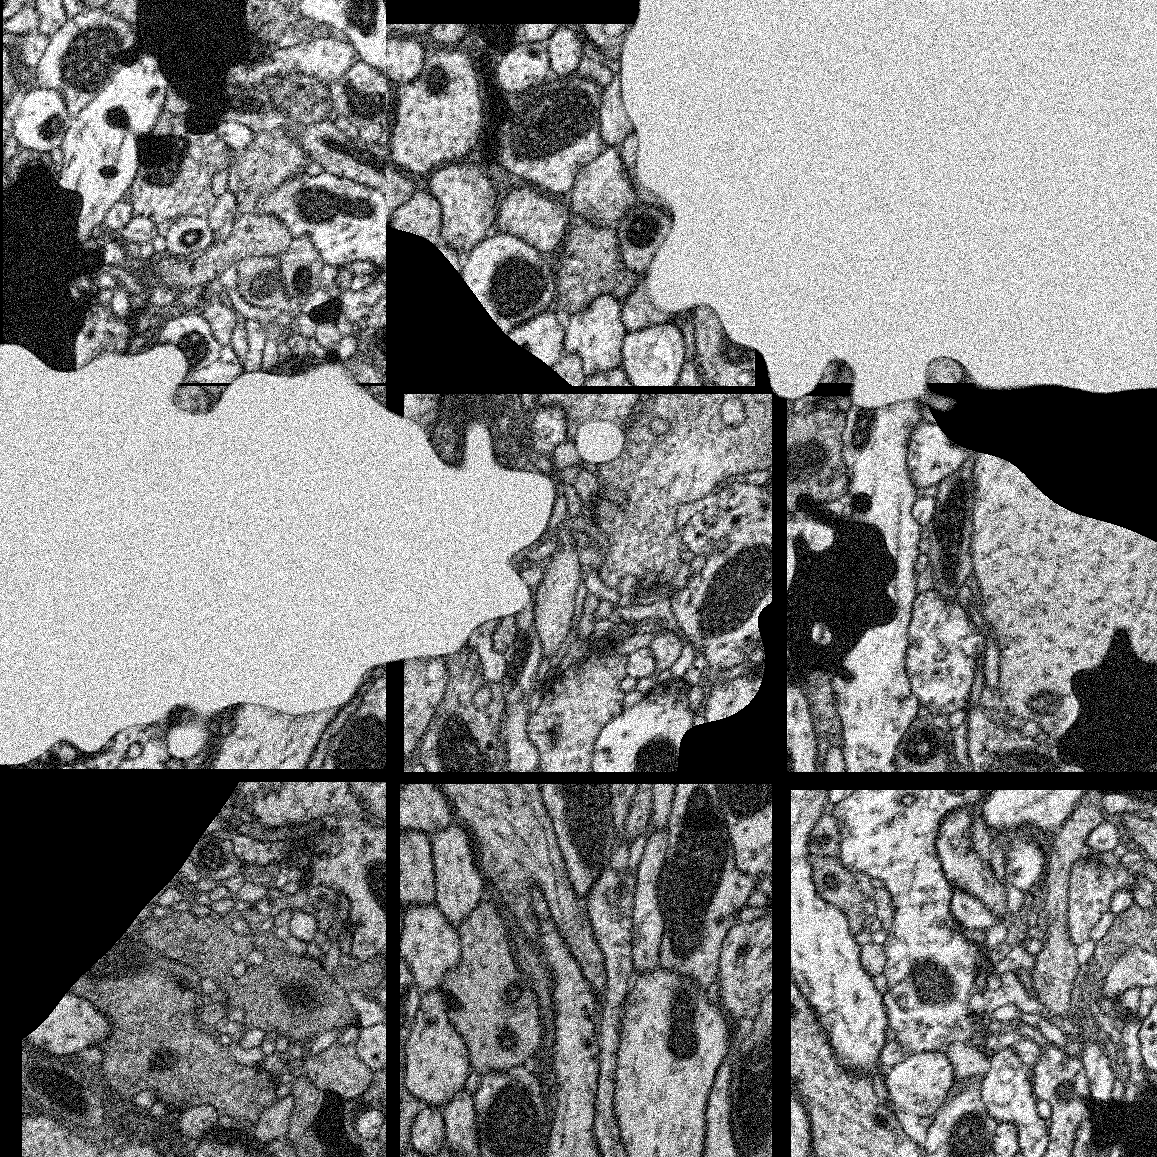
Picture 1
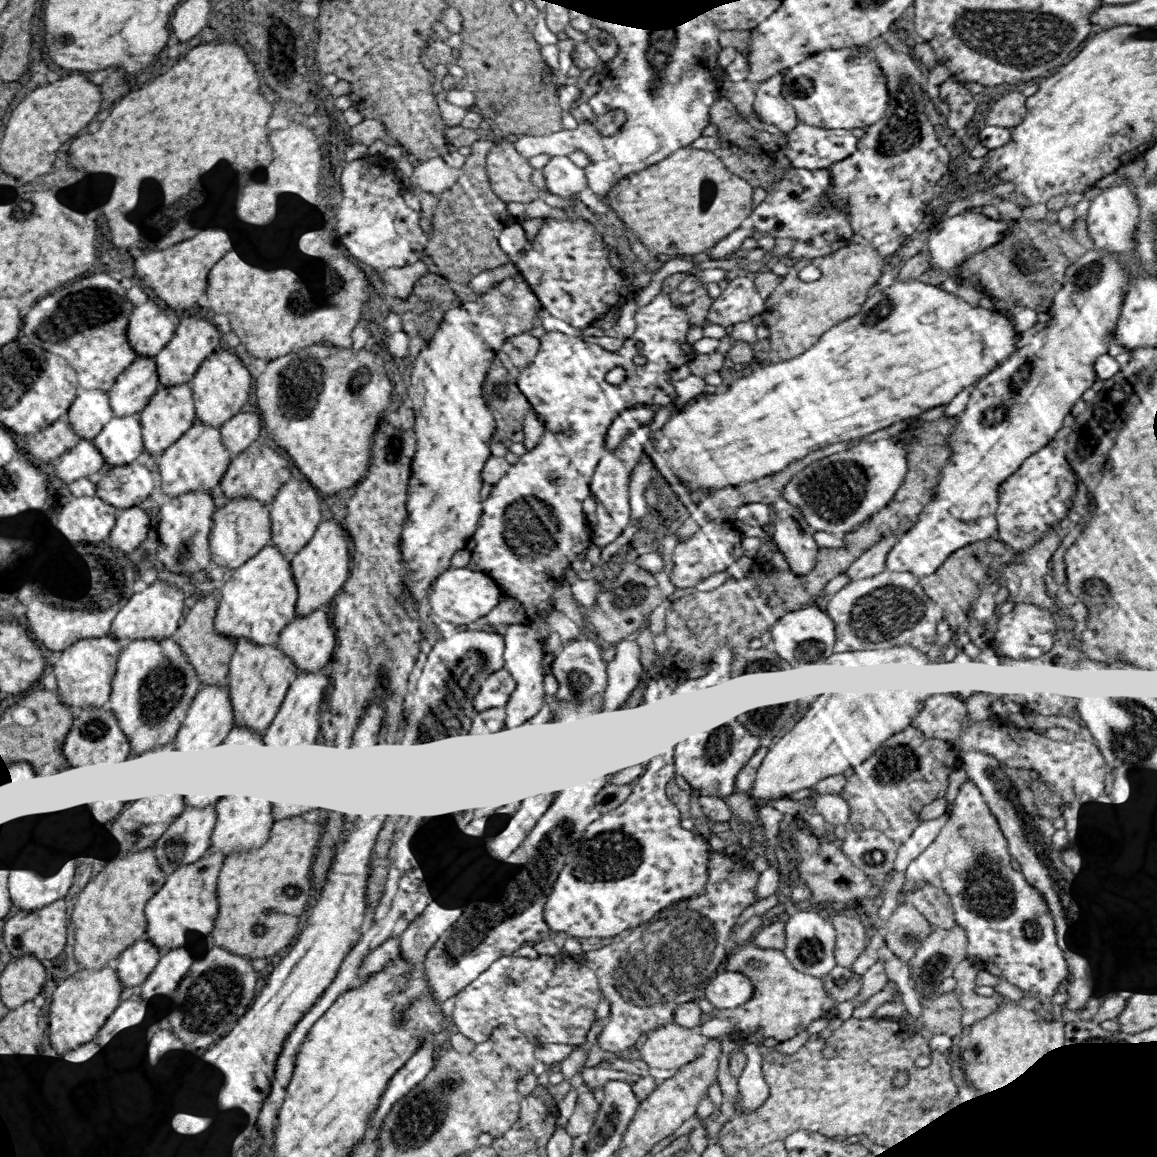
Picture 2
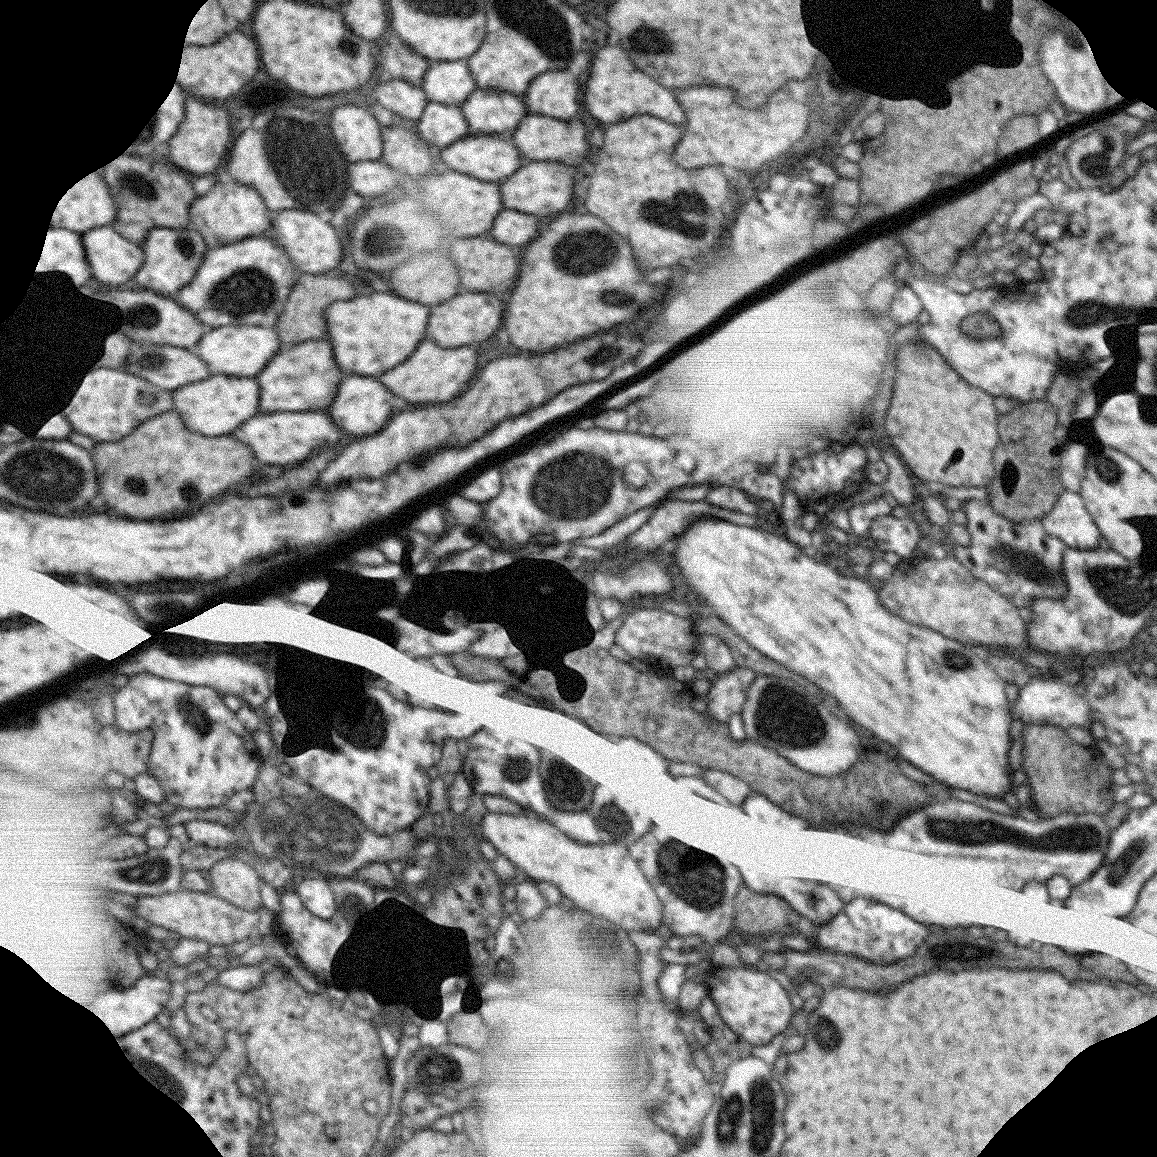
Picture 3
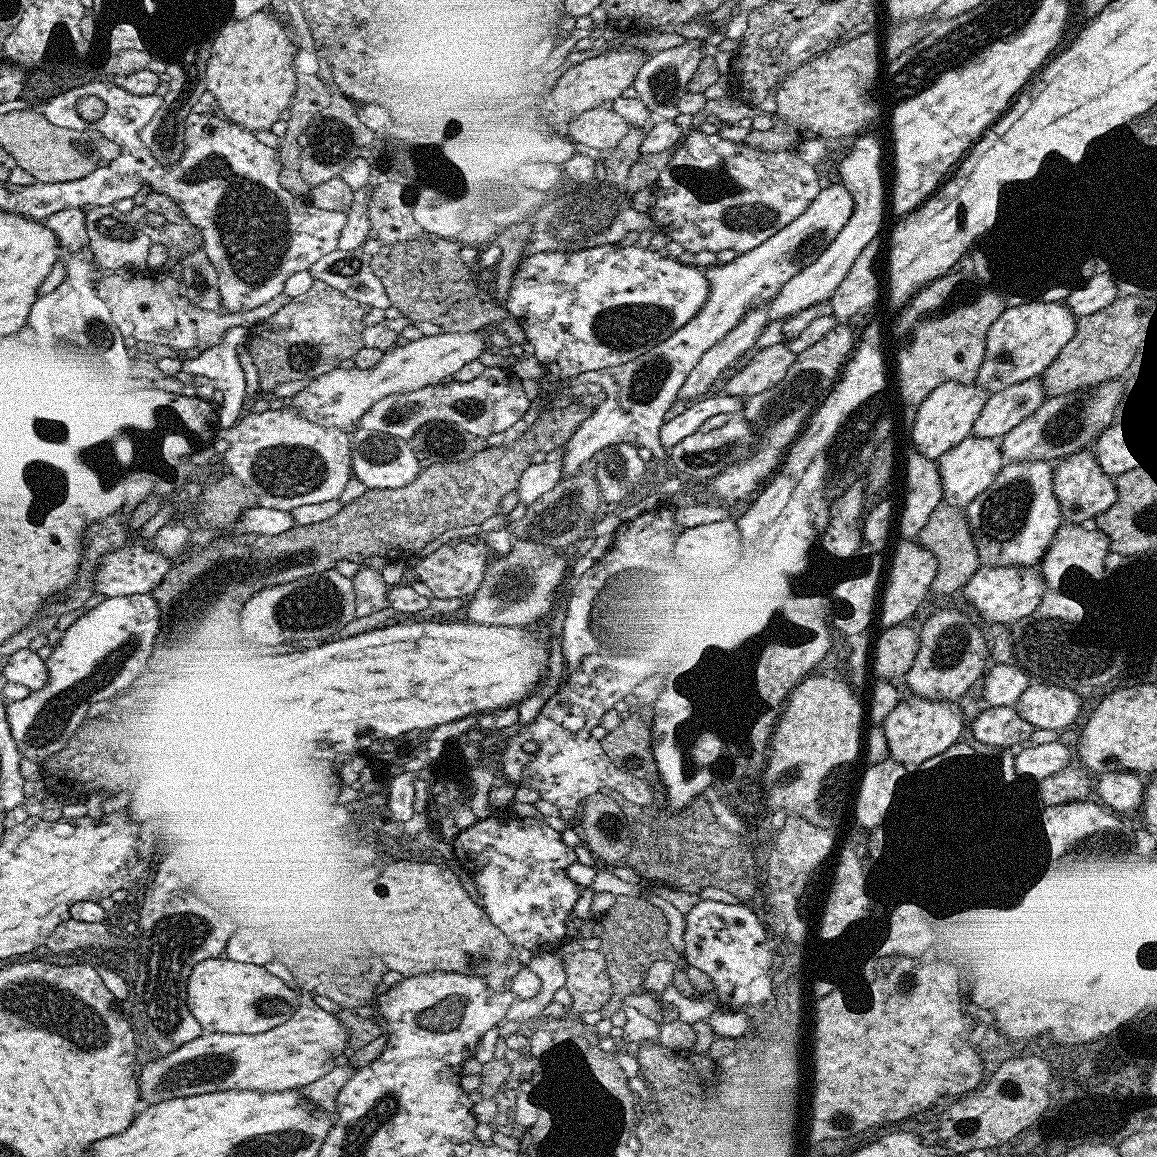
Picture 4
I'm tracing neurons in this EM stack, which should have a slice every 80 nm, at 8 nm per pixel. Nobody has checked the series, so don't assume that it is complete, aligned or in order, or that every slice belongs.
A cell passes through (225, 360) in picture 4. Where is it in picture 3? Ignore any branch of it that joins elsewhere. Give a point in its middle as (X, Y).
(670, 980)

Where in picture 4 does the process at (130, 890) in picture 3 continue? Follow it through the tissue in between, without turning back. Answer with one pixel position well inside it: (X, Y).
(662, 80)

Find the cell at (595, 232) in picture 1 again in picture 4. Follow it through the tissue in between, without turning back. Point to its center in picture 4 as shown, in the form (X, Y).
(1150, 514)

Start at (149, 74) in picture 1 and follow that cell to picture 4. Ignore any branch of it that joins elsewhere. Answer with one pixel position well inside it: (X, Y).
(338, 400)

